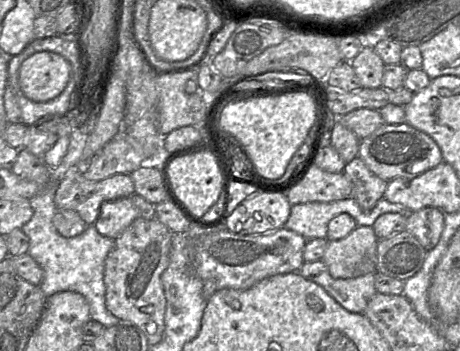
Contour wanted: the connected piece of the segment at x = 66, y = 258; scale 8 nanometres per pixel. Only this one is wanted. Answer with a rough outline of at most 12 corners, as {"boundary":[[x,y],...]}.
{"boundary":[[58,182],[30,201],[21,230],[46,296],[72,291],[90,320],[120,320],[105,305],[114,240],[93,225],[62,237],[53,225]]}

